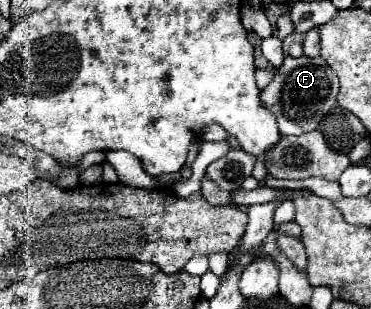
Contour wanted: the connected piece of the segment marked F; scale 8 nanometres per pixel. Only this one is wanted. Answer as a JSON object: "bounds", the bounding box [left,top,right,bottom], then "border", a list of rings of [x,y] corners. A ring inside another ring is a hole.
{"bounds":[261,56,339,136],"border":[[[285,56],[283,64],[277,68],[273,80],[263,88],[261,100],[263,106],[273,110],[279,130],[285,136],[299,136],[303,132],[311,132],[319,126],[319,122],[325,118],[325,114],[335,106],[339,94],[339,80],[335,70],[321,58],[291,58]]]}

